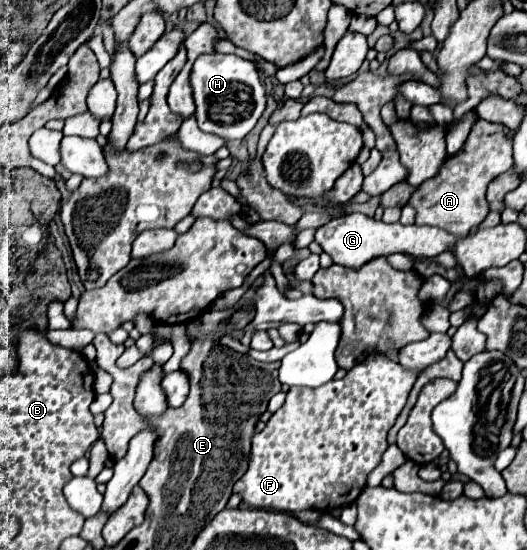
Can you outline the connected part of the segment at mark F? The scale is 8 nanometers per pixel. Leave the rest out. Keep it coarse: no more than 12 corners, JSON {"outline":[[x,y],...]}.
{"outline":[[370,353],[290,389],[234,493],[276,511],[354,503],[416,375]]}

